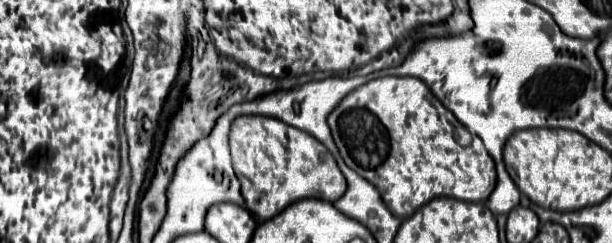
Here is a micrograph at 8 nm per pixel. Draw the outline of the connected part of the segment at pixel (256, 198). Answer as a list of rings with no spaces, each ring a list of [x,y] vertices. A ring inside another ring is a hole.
[[[239,117],[231,125],[233,169],[241,181],[241,193],[247,207],[263,221],[279,215],[299,199],[315,197],[335,203],[347,191],[347,181],[337,169],[329,149],[305,131],[299,131],[271,117]]]

